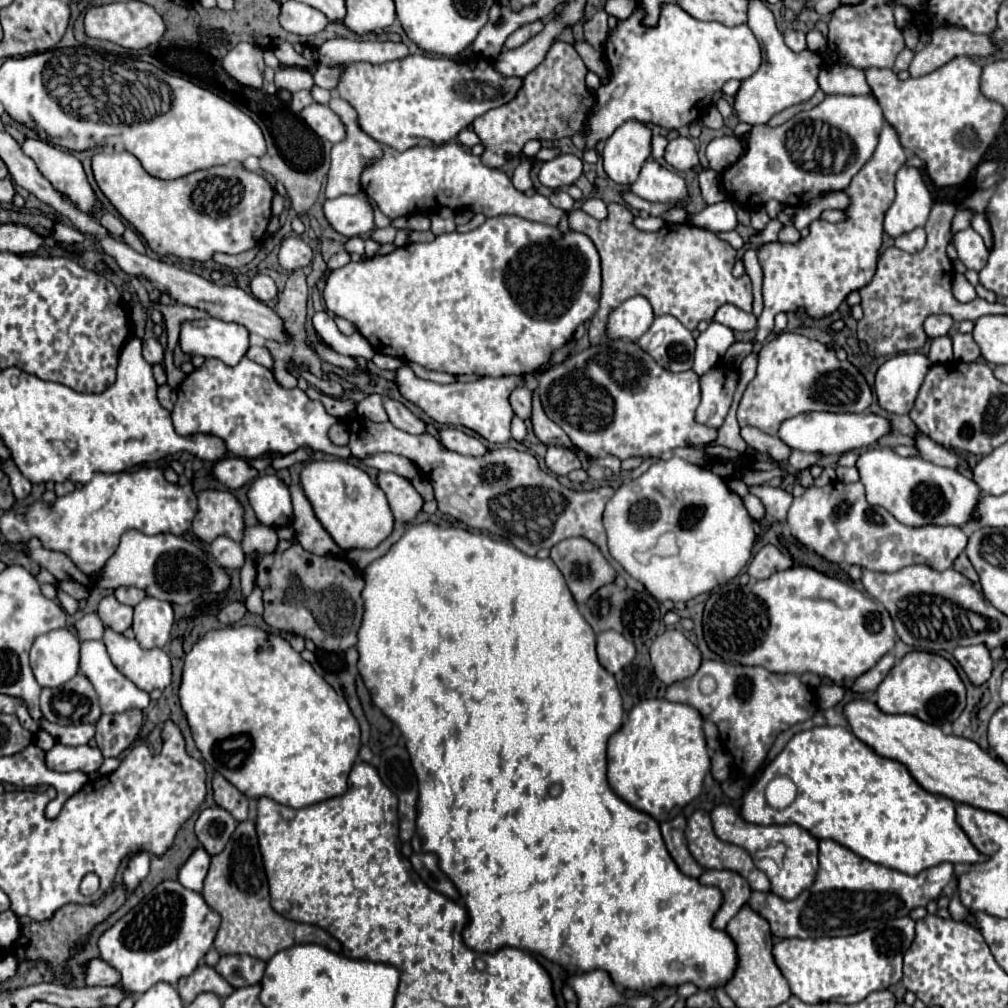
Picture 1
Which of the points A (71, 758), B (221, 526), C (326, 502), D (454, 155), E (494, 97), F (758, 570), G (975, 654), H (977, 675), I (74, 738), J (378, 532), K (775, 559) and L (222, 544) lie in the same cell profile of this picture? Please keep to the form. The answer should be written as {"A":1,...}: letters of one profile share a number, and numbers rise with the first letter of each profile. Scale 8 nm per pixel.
{"A":1,"B":2,"C":3,"D":4,"E":5,"F":6,"G":7,"H":7,"I":8,"J":3,"K":6,"L":9}

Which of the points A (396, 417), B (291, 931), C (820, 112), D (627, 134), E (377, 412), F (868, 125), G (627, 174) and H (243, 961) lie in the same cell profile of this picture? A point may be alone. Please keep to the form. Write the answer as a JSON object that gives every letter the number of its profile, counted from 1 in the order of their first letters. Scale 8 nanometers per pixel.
{"A":1,"B":2,"C":3,"D":4,"E":5,"F":3,"G":4,"H":6}

